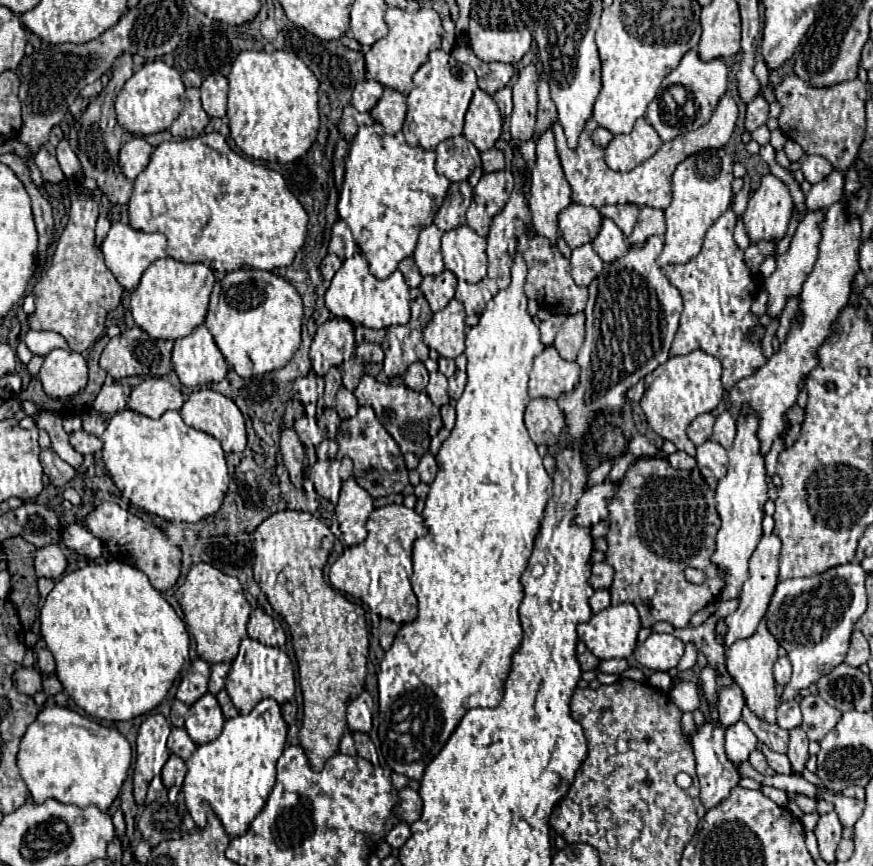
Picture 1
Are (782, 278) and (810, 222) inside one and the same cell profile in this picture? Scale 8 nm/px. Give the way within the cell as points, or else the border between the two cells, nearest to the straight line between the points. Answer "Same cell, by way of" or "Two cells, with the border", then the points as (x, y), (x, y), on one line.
Same cell, by way of (798, 237)

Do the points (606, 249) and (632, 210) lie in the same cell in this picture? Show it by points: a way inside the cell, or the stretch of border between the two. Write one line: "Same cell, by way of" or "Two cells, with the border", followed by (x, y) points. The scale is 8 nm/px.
Two cells, with the border (602, 218), (607, 218), (613, 221), (613, 223), (617, 225), (617, 227), (621, 229), (621, 231), (626, 235), (627, 239)

